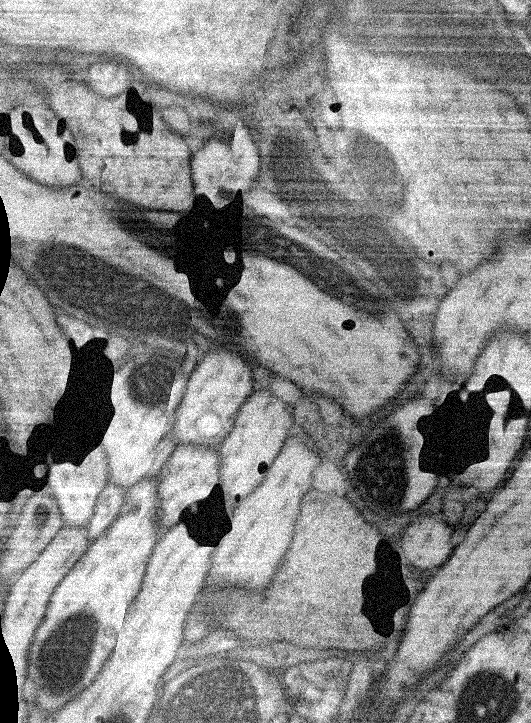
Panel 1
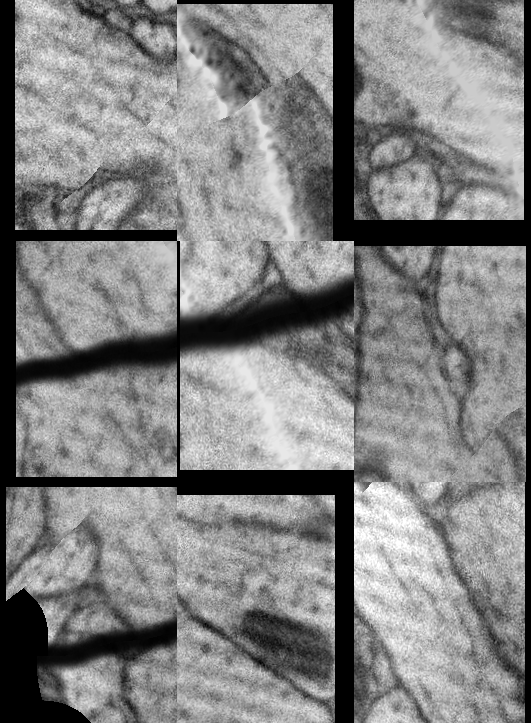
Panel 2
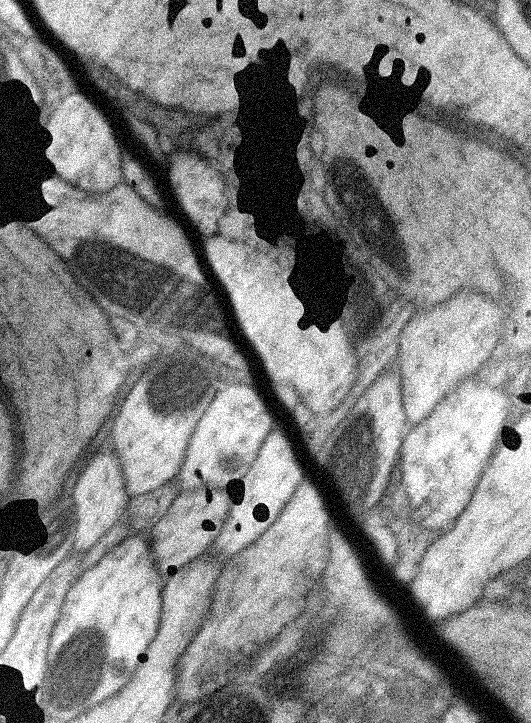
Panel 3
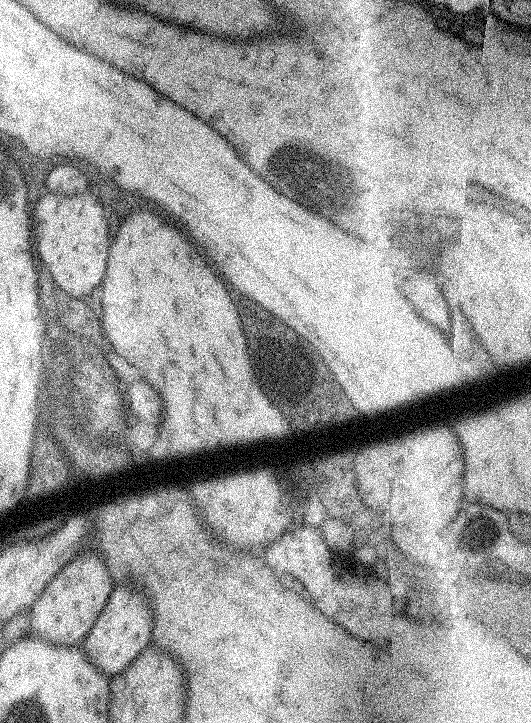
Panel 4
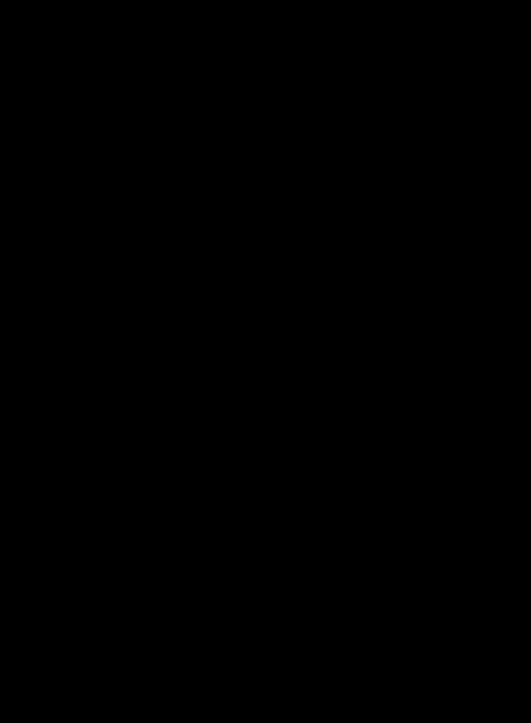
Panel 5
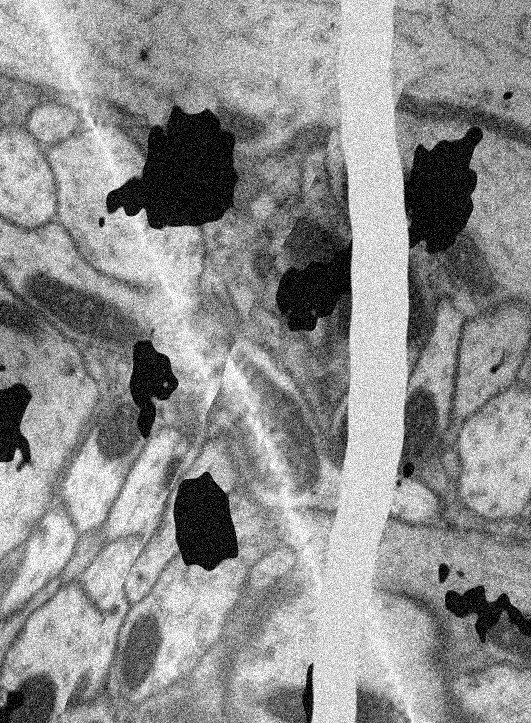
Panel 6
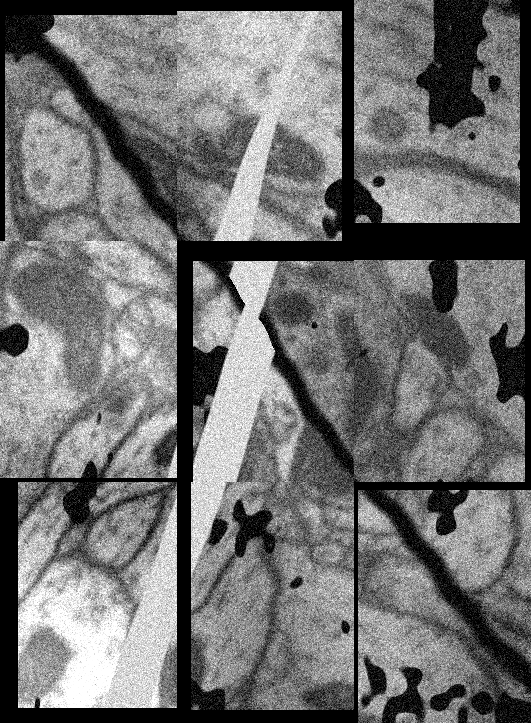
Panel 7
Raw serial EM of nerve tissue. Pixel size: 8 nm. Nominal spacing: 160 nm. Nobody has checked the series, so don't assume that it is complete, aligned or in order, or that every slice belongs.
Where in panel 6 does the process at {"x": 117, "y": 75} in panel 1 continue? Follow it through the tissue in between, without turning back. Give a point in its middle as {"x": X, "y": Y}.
{"x": 50, "y": 124}

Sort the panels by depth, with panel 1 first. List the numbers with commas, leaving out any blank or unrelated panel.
1, 3, 6, 7, 4, 2

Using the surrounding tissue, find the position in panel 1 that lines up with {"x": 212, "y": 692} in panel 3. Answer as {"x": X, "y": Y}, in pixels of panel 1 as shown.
{"x": 195, "y": 667}

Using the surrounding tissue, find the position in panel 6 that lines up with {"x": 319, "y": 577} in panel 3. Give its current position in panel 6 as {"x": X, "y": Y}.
{"x": 267, "y": 563}

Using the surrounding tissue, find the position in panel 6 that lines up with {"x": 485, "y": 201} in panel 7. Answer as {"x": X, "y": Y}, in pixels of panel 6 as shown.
{"x": 524, "y": 179}

